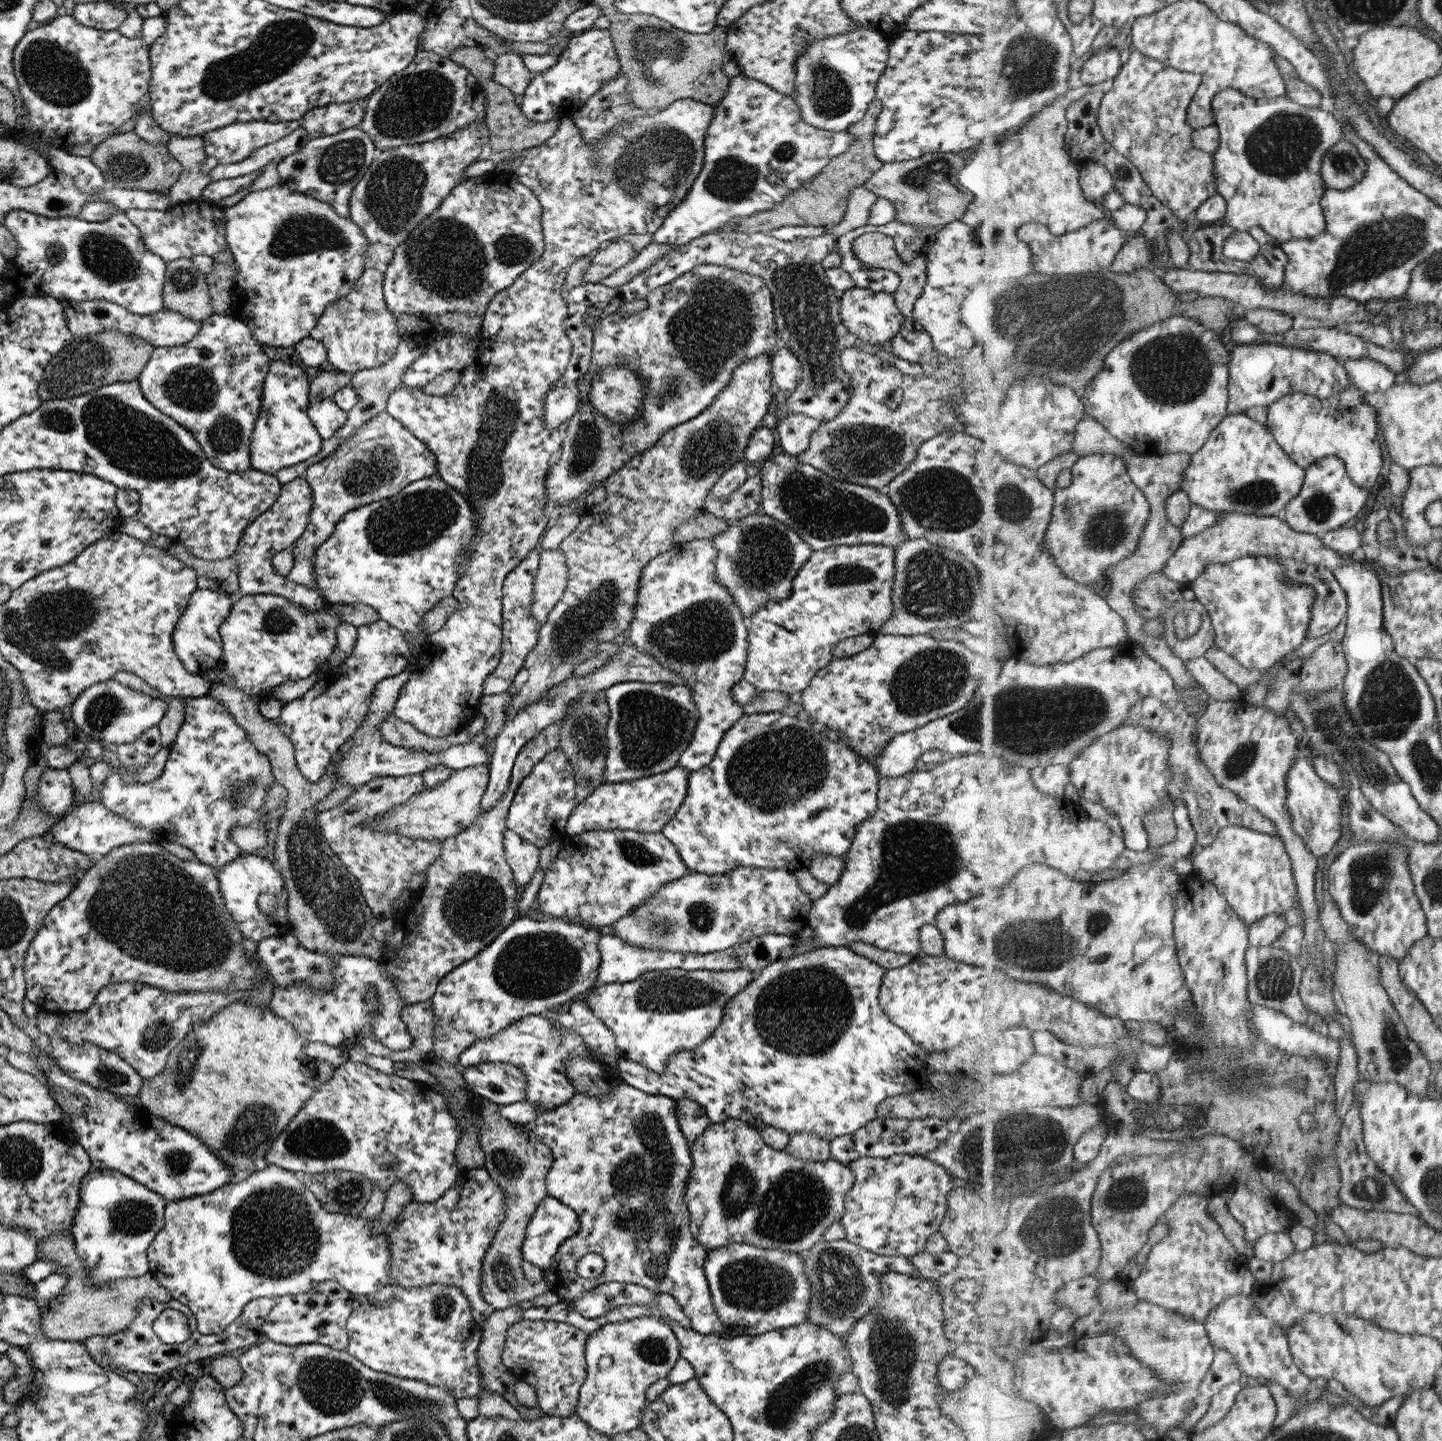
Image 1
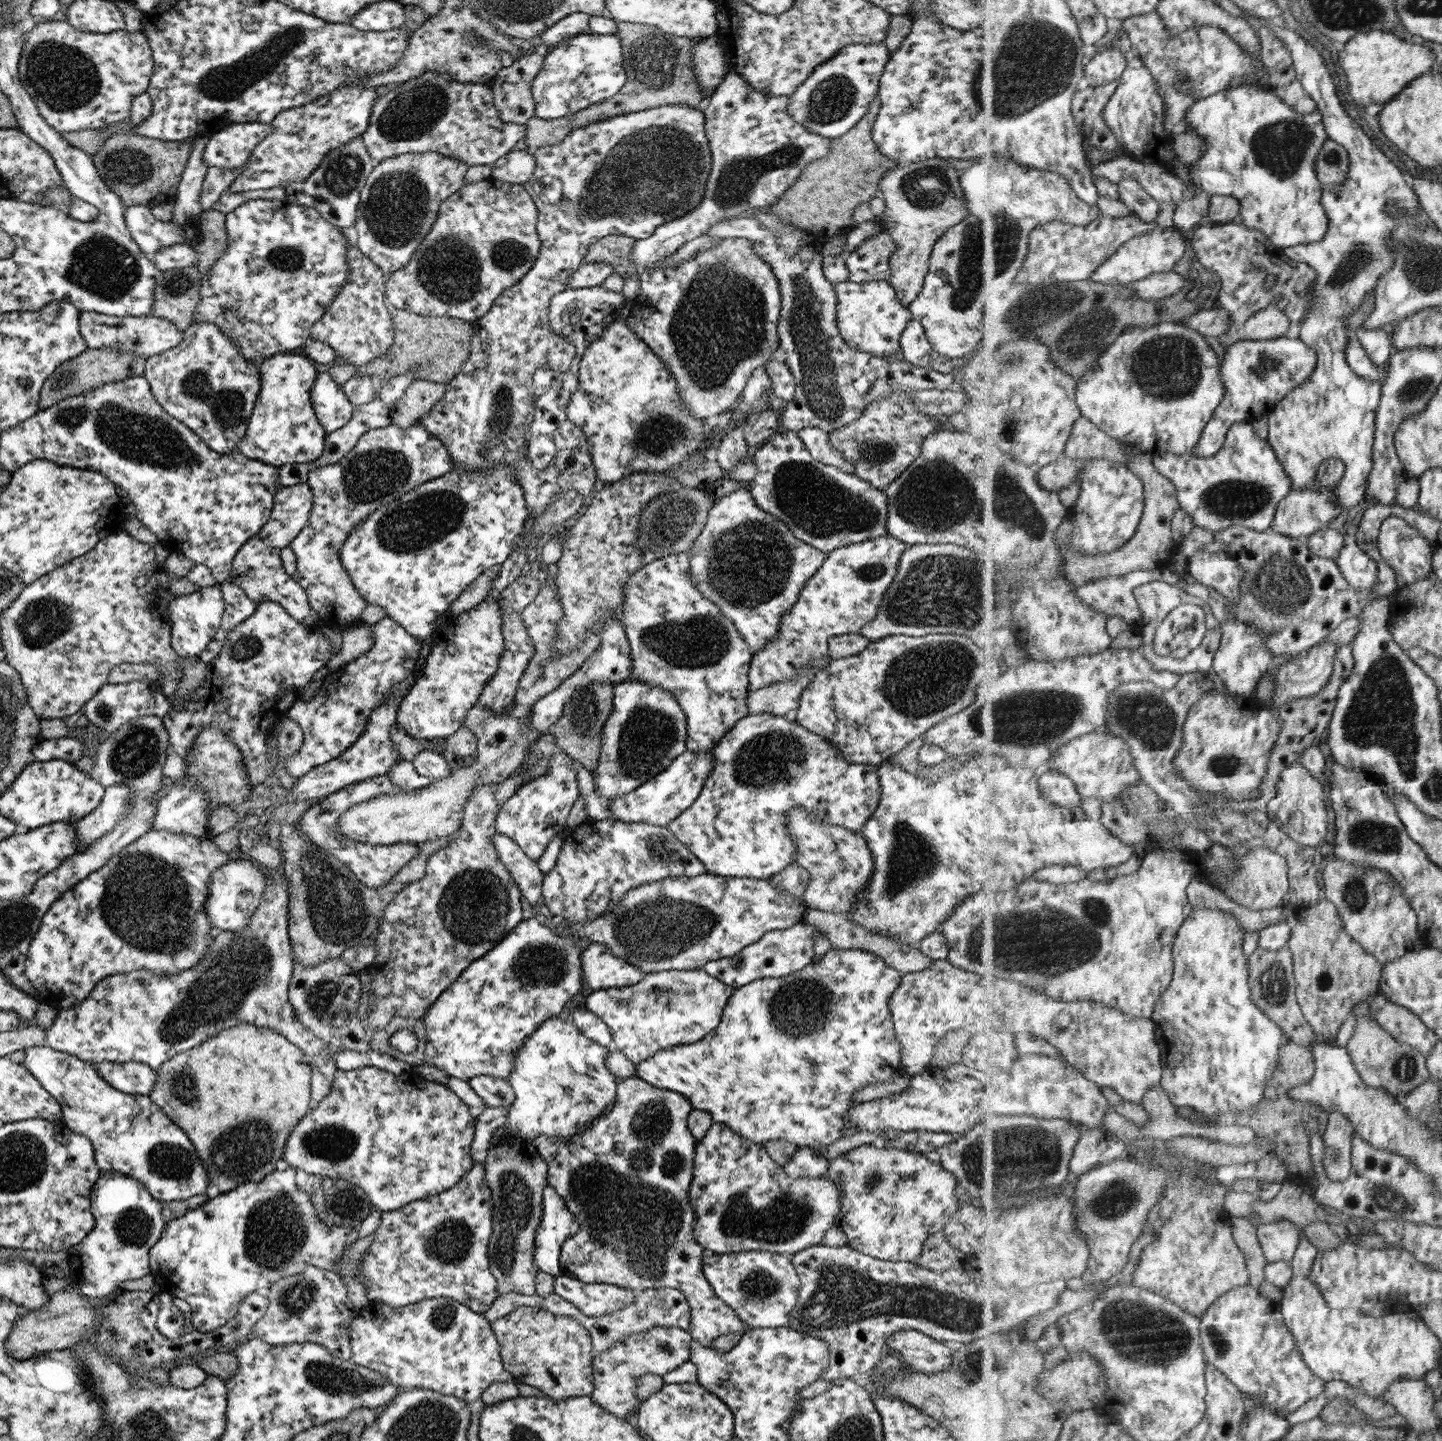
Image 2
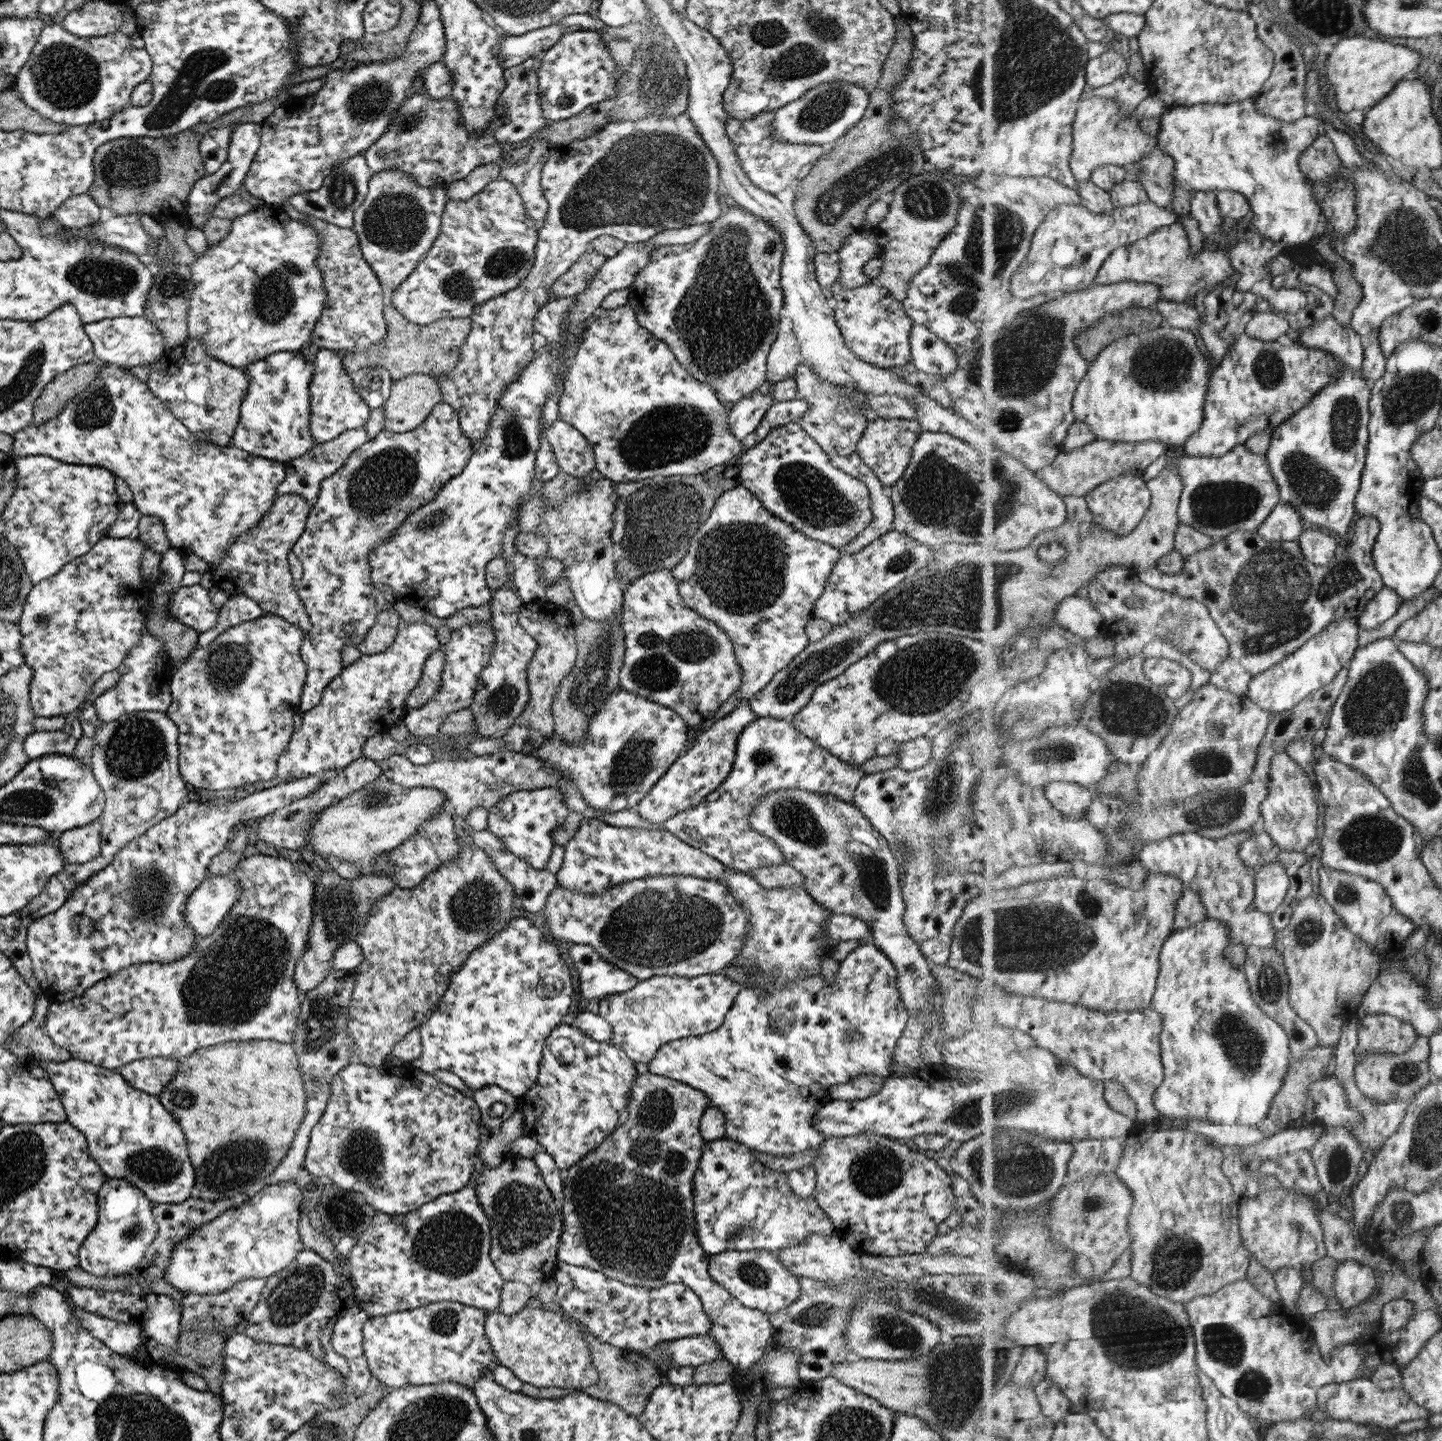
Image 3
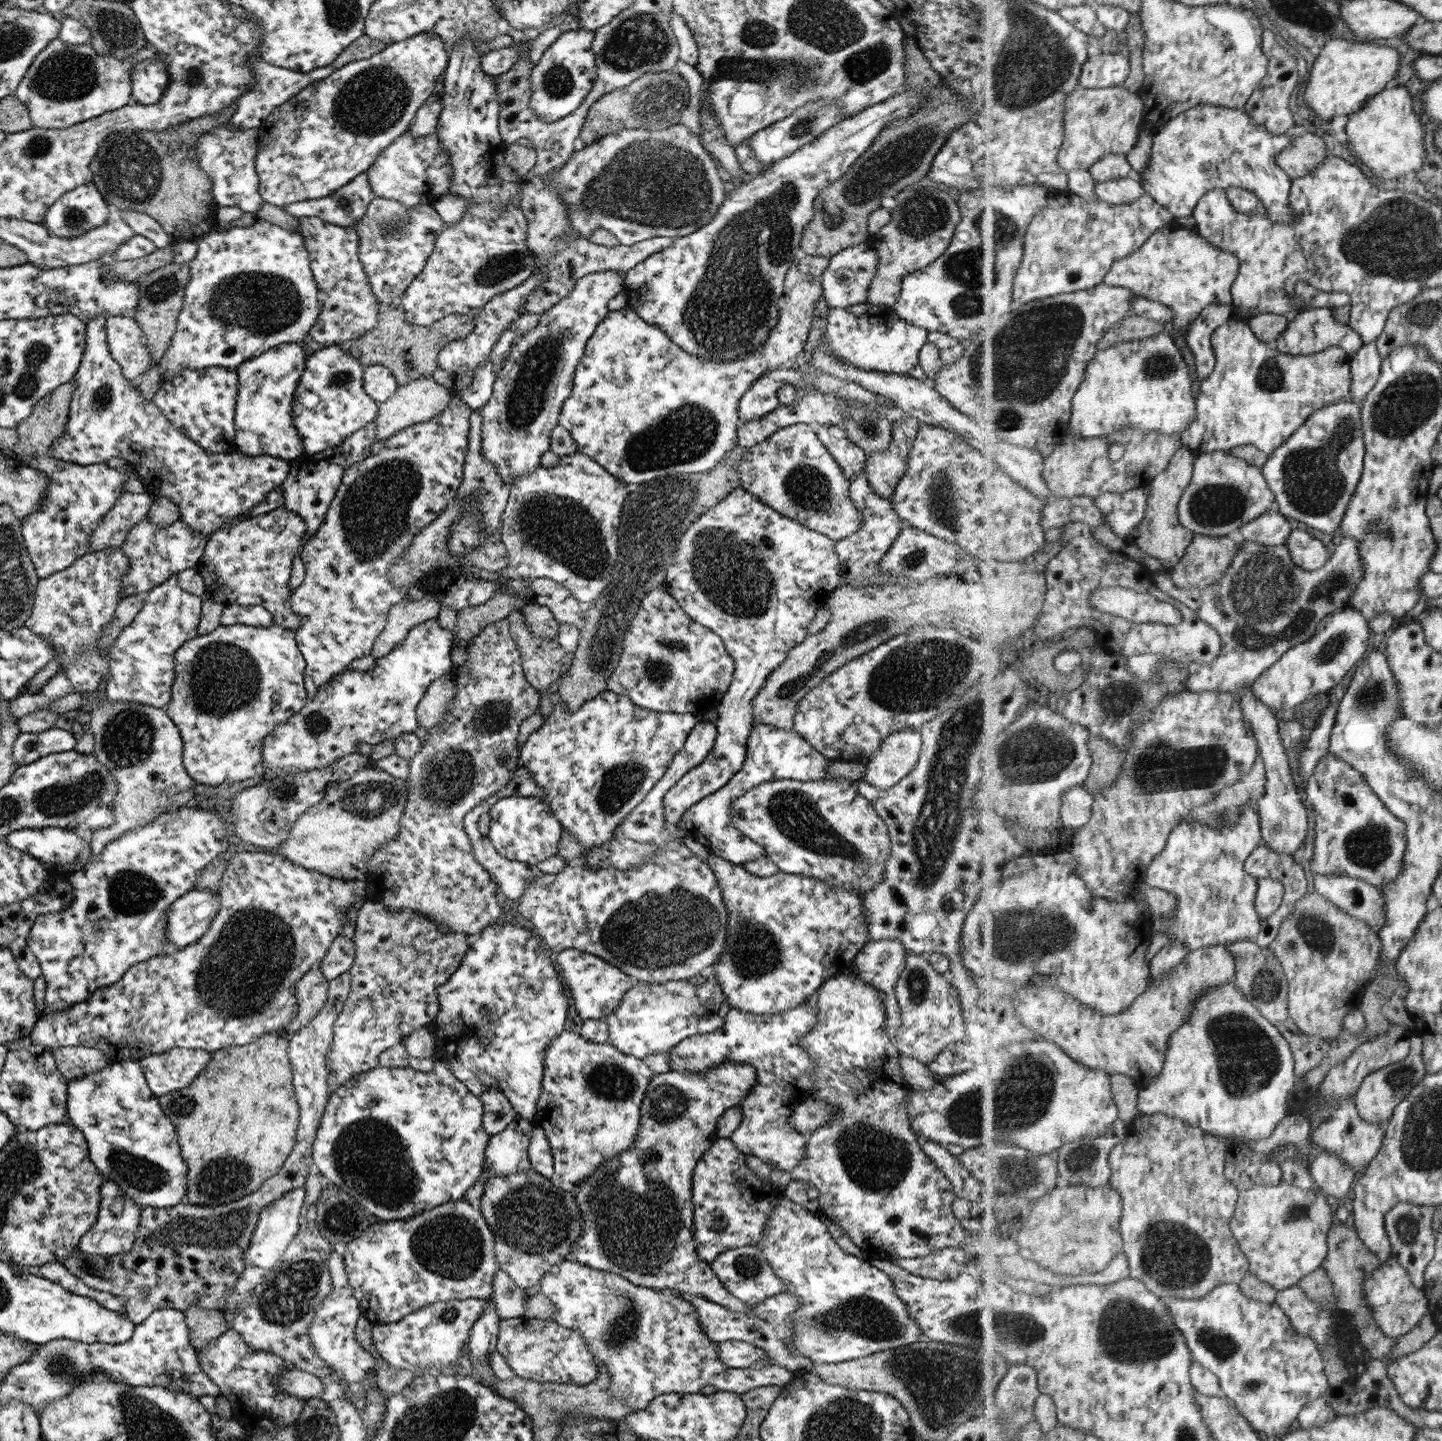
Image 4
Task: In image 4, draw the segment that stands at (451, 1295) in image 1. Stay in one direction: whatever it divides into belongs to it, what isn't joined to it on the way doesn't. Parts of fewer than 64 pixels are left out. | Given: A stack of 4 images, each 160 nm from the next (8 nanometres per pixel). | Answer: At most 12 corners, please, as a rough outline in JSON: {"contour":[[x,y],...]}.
{"contour":[[485,1301],[431,1303],[373,1324],[385,1365],[415,1377],[462,1364]]}

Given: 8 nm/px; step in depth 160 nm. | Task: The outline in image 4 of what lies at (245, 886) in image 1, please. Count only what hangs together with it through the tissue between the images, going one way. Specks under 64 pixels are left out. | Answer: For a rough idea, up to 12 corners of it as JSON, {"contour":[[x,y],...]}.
{"contour":[[191,889],[166,914],[170,949],[193,944],[219,895]]}

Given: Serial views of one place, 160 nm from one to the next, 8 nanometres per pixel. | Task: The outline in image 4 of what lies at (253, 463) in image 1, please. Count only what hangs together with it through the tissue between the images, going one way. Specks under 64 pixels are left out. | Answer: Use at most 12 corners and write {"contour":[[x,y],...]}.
{"contour":[[283,343],[238,364],[234,443],[304,453],[291,401],[308,352]]}

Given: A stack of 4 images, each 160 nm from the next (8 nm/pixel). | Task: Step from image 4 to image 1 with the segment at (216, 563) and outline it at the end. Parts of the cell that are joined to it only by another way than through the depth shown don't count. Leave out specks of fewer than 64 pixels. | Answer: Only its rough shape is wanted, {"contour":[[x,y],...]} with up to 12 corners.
{"contour":[[304,477],[280,485],[239,536],[233,560],[242,595],[282,596],[304,611],[319,592],[274,573],[272,556],[308,523]]}

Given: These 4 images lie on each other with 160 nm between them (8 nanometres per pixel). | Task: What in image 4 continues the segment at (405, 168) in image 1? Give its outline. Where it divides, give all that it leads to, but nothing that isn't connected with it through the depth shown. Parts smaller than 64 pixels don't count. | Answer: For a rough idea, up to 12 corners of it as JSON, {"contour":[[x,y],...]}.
{"contour":[[373,196],[352,226],[380,309],[424,268],[445,223]]}

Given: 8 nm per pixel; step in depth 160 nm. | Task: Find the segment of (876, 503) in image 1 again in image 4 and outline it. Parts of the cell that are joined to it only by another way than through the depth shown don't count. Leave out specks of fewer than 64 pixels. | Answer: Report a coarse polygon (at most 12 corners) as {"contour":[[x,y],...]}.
{"contour":[[797,423],[746,448],[740,487],[834,543],[860,527],[848,480]]}

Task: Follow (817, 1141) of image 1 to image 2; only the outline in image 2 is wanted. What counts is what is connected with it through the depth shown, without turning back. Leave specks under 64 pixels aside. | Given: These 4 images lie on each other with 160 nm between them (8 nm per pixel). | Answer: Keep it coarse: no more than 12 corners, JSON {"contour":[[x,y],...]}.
{"contour":[[796,1147],[782,1166],[787,1176],[821,1177],[829,1160]]}

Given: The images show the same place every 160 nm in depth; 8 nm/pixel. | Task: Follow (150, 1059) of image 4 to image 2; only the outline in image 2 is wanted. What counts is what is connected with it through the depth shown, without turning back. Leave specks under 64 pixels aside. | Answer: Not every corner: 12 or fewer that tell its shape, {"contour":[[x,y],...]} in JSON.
{"contour":[[102,1060],[92,1066],[111,1088],[148,1095],[156,1071],[146,1064]]}

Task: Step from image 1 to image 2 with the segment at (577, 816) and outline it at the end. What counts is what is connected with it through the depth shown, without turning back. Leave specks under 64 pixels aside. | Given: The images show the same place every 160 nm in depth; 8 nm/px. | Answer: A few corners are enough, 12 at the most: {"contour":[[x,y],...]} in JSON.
{"contour":[[713,749],[685,750],[608,800],[619,822],[665,827],[695,802]]}

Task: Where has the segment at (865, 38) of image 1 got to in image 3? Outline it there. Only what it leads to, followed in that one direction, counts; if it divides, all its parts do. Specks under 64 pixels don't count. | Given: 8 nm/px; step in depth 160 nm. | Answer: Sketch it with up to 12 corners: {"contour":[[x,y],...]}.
{"contour":[[819,83],[774,111],[772,137],[833,142],[868,105],[866,90]]}

